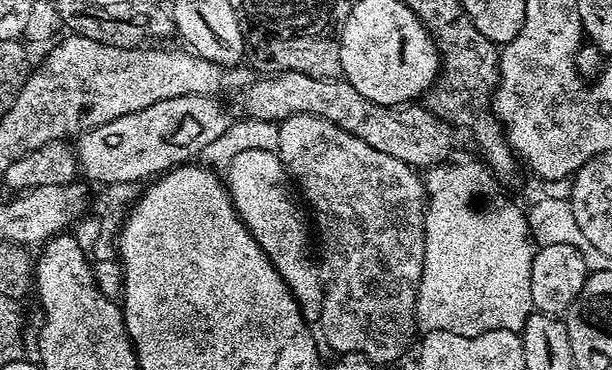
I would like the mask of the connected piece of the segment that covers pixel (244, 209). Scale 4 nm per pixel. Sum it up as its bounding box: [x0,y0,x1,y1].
[227,149,325,320]

